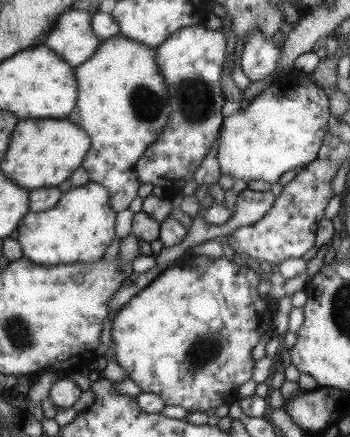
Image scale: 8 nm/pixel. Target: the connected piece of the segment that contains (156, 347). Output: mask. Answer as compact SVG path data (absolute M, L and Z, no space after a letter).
M198 254L178 267L170 264L116 312L110 330L114 361L140 391L154 393L164 405L178 405L188 414L236 402L238 387L252 373L250 351L266 335L274 316L274 305L256 290L258 281L254 270L238 266L223 255L214 258Z

